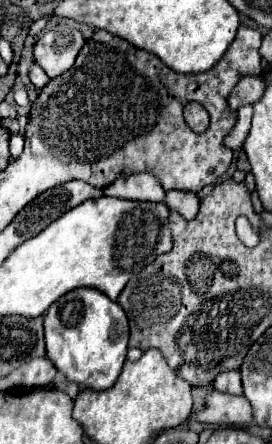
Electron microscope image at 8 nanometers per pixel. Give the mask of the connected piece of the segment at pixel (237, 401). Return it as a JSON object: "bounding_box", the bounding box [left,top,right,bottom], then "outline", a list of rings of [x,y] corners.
{"bounding_box":[198,390,254,426],"outline":[[[212,390],[206,396],[206,408],[198,412],[198,420],[206,424],[250,426],[254,420],[252,404],[248,404],[246,396],[232,396]]]}

